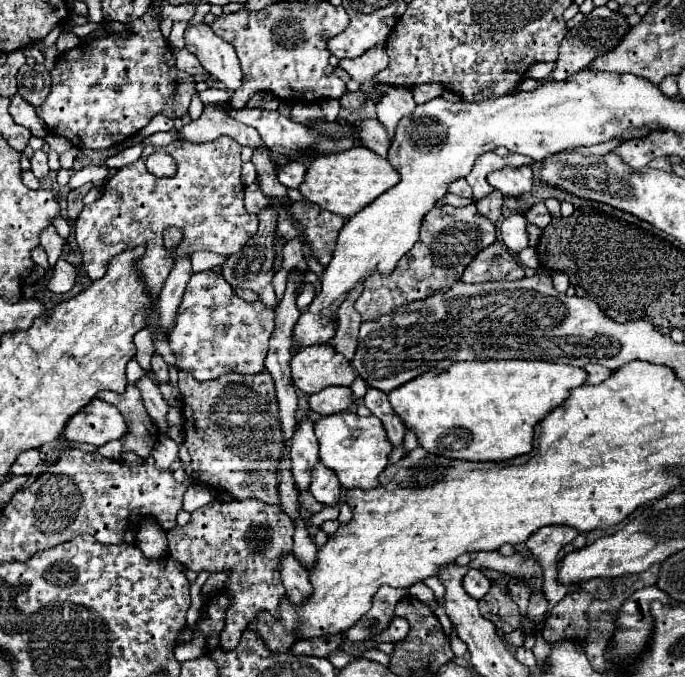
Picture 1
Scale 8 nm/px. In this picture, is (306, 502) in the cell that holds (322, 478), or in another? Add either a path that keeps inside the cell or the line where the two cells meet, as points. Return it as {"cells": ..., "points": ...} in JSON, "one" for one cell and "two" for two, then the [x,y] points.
{"cells":"two","points":[[309,491],[311,494],[313,494],[315,500],[324,505],[324,507]]}

